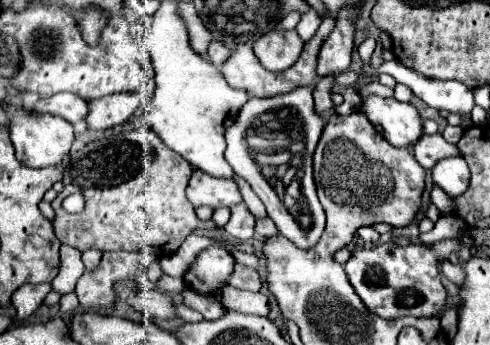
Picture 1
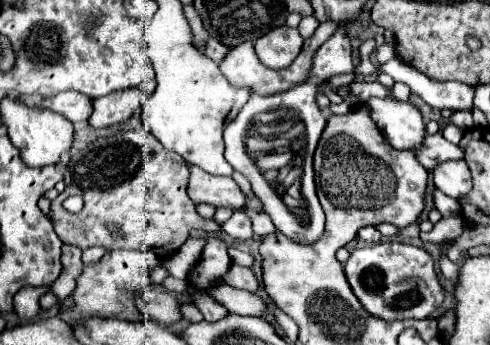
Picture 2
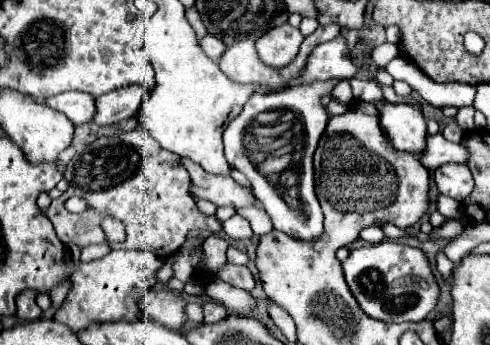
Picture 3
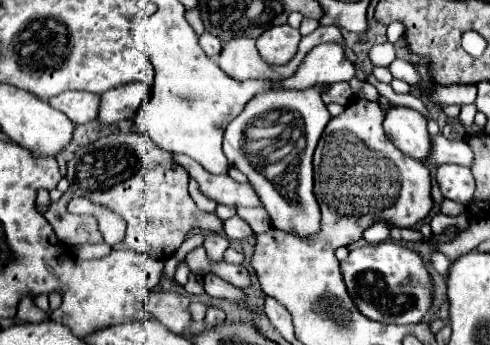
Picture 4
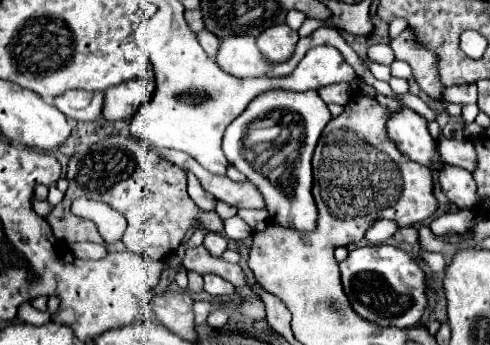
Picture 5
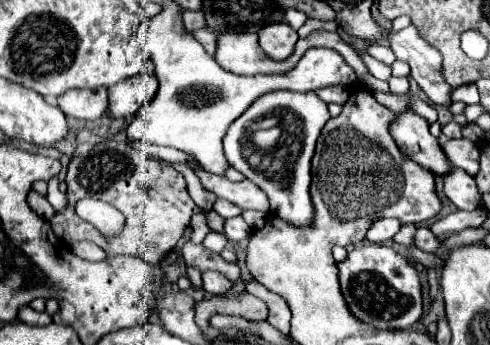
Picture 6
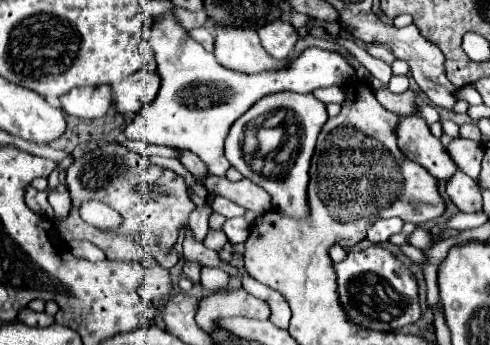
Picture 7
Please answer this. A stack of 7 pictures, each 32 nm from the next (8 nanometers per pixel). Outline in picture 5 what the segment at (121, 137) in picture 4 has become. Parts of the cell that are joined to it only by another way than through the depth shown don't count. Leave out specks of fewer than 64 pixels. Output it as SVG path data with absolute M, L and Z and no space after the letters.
M114 134L114 136L108 136L108 138L100 140L100 142L96 142L94 146L90 146L84 154L74 154L70 158L70 162L68 162L68 174L66 174L70 186L68 186L68 190L64 194L64 200L60 204L52 206L52 212L46 216L48 224L54 230L54 236L60 242L66 242L66 244L74 244L74 242L106 244L92 220L78 218L78 216L74 216L70 212L72 200L76 200L80 196L86 196L86 198L92 198L92 200L98 200L98 202L106 202L110 208L118 210L126 218L128 228L126 228L122 240L116 242L116 244L106 244L108 246L108 252L128 250L128 252L136 252L136 254L140 254L140 256L144 256L148 260L164 260L170 252L176 252L176 248L182 244L184 234L190 228L204 226L210 232L220 232L220 234L224 232L222 218L216 212L202 212L192 202L192 198L188 196L188 192L186 192L186 172L180 166L174 166L172 162L168 162L156 150L144 150L144 146L150 146L150 144L146 140L136 140L136 136Z

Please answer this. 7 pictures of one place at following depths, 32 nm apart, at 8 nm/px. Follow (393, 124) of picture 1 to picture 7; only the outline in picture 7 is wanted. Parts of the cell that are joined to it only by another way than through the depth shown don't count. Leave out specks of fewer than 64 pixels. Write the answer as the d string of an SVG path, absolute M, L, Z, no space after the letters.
M418 114L402 116L396 126L398 148L414 162L424 166L434 178L448 180L456 172L446 148L428 130L428 124Z

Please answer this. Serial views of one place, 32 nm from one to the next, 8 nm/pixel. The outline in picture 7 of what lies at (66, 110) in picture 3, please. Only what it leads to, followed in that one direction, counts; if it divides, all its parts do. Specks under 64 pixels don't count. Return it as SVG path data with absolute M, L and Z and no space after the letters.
M110 86L100 88L72 88L60 98L60 108L76 118L102 118L112 106Z

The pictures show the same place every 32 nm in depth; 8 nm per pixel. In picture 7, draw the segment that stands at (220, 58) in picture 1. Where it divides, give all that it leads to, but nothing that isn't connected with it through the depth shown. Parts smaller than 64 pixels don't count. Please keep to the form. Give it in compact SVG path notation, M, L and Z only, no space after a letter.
M202 26L196 30L190 30L190 36L200 42L208 52L214 52L214 28L212 26Z

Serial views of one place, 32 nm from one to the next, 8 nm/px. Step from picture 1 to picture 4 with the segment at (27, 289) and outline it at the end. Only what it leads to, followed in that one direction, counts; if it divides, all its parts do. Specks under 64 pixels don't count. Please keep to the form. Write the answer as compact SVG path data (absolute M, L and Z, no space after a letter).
M24 296L24 300L20 300L18 304L18 314L16 314L22 322L42 322L46 320L46 312L42 312L36 304L34 304L34 296Z

